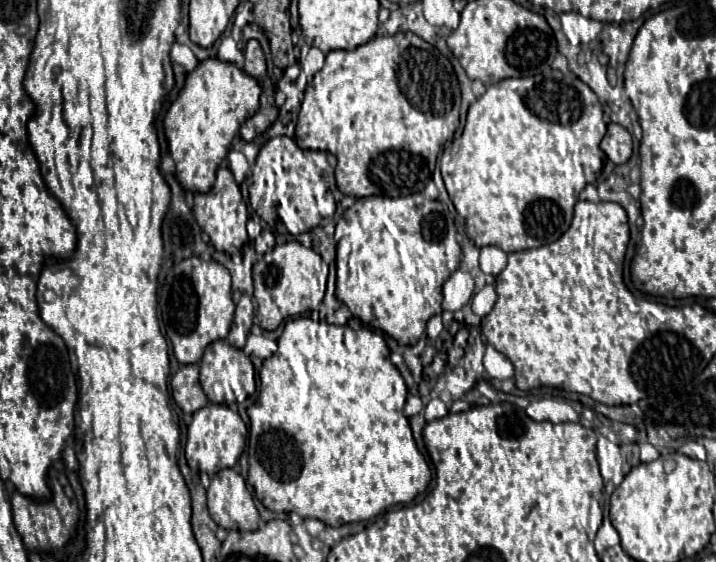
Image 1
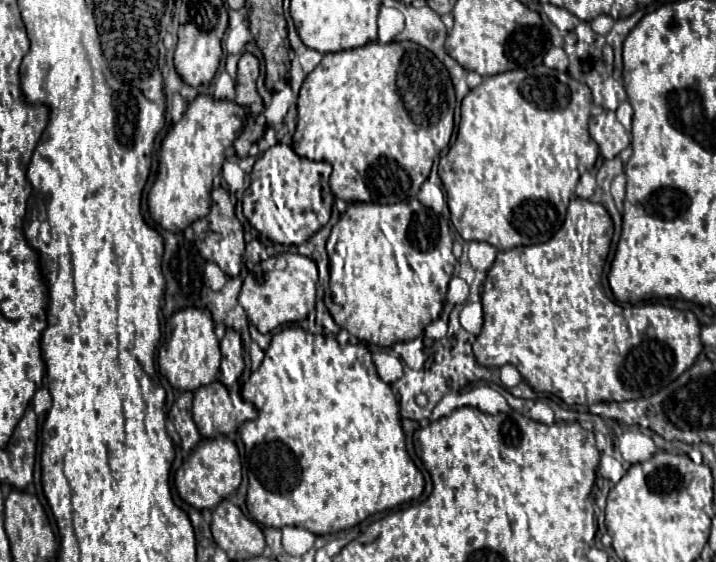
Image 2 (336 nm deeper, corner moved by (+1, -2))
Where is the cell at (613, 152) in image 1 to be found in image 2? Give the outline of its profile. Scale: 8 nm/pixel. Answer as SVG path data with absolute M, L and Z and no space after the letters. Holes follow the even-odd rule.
M605 110L599 116L593 116L589 122L589 134L597 142L601 154L611 160L615 158L623 148L631 144L629 132L617 122L615 112Z

